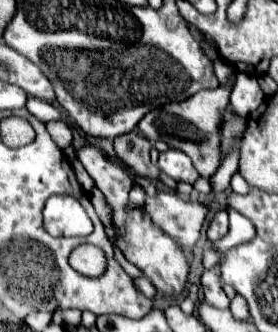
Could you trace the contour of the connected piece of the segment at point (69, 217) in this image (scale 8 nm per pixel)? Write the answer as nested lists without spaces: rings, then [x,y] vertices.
[[[53,195],[43,209],[45,231],[53,237],[85,237],[91,233],[91,219],[69,195]]]

